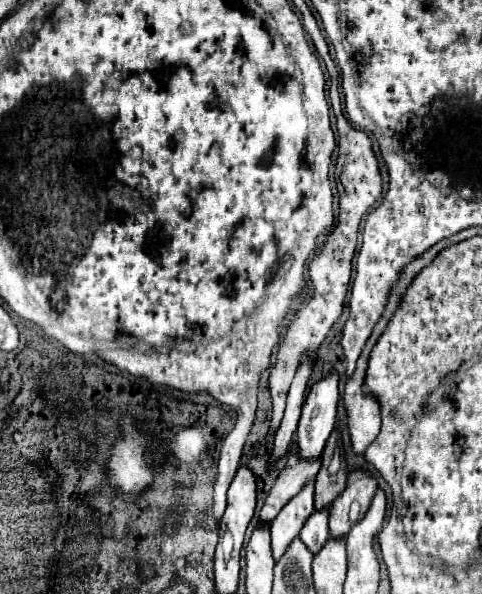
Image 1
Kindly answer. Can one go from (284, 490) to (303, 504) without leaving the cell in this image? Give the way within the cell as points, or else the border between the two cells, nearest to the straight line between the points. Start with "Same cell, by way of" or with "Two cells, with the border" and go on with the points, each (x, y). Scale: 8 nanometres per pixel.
Two cells, with the border (269, 526), (281, 513), (281, 510), (294, 497), (297, 497), (297, 494), (300, 494), (301, 490), (304, 490), (304, 487), (310, 481), (314, 481)

